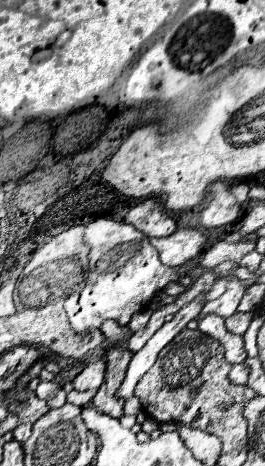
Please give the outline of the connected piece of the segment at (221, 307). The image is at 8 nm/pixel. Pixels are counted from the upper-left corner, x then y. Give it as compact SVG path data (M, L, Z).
M231 280L227 288L231 288L231 290L227 290L223 296L219 296L219 298L215 298L215 300L211 300L211 302L207 302L203 306L201 316L219 314L221 318L229 318L229 316L233 316L237 312L241 296L245 294L245 286L239 280Z

